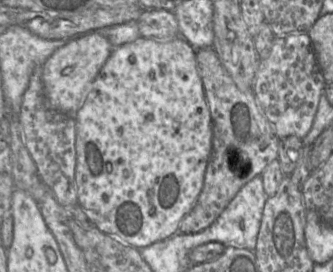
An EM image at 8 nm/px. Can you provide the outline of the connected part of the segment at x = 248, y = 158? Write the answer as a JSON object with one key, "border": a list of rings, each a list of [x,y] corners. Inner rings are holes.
{"border":[[[213,47],[196,50],[196,62],[212,121],[212,149],[202,190],[179,225],[180,233],[209,227],[237,192],[277,159],[279,138],[258,106],[252,90],[241,91],[221,64]]]}

